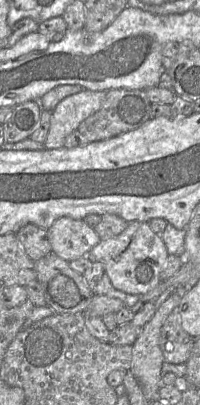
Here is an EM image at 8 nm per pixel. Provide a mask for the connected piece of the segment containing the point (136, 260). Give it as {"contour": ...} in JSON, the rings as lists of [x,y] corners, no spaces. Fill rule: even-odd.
{"contour":[[[132,221],[119,235],[101,239],[87,256],[103,265],[114,288],[128,294],[143,295],[161,282],[159,276],[169,253],[161,236],[151,230],[148,222]]]}

